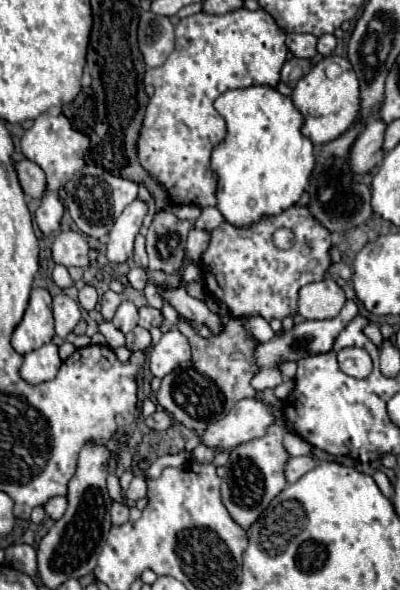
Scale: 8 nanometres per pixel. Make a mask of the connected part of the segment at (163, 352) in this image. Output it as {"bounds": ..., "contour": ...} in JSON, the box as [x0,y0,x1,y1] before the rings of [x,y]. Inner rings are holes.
{"bounds":[149,329,191,379],"contour":[[[179,329],[163,333],[161,341],[149,353],[149,369],[155,377],[163,379],[175,367],[191,359],[191,349],[187,337]]]}

